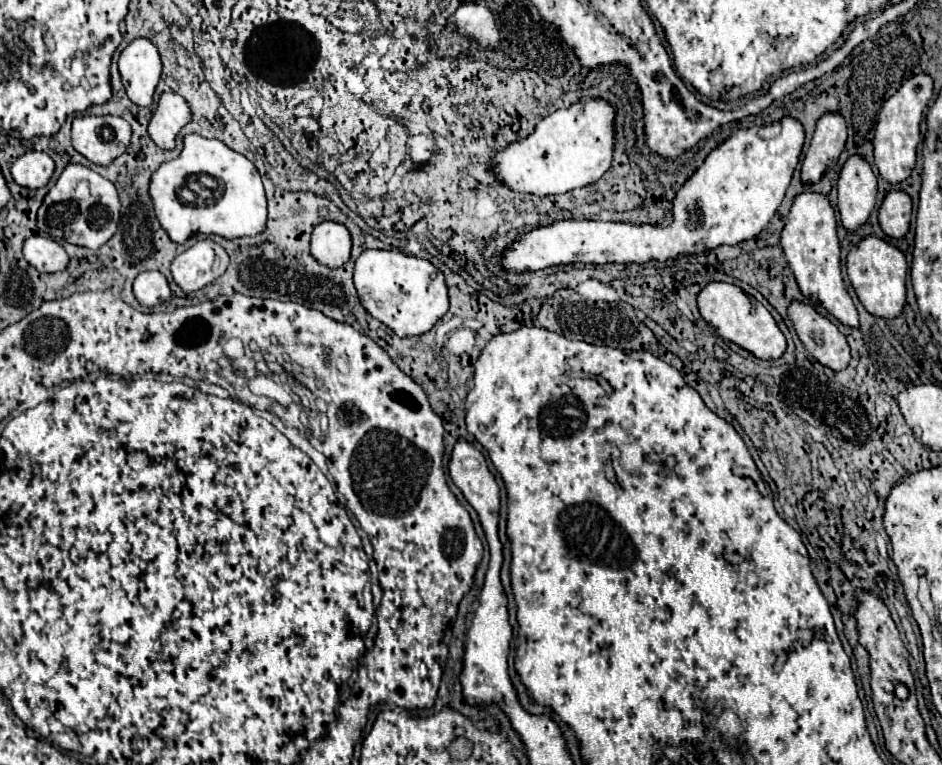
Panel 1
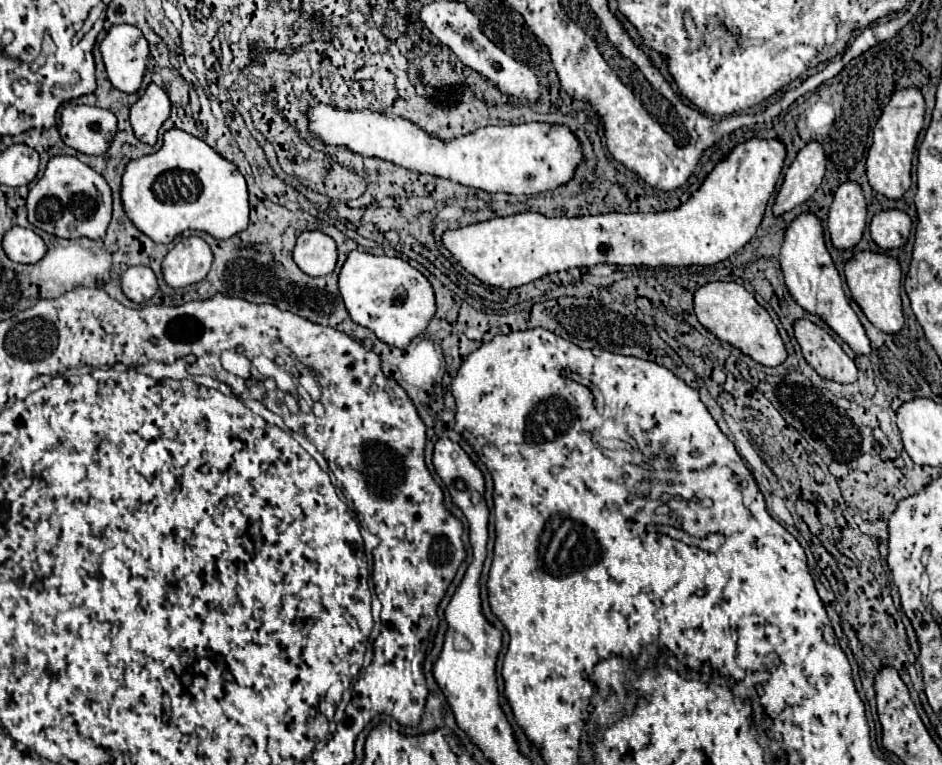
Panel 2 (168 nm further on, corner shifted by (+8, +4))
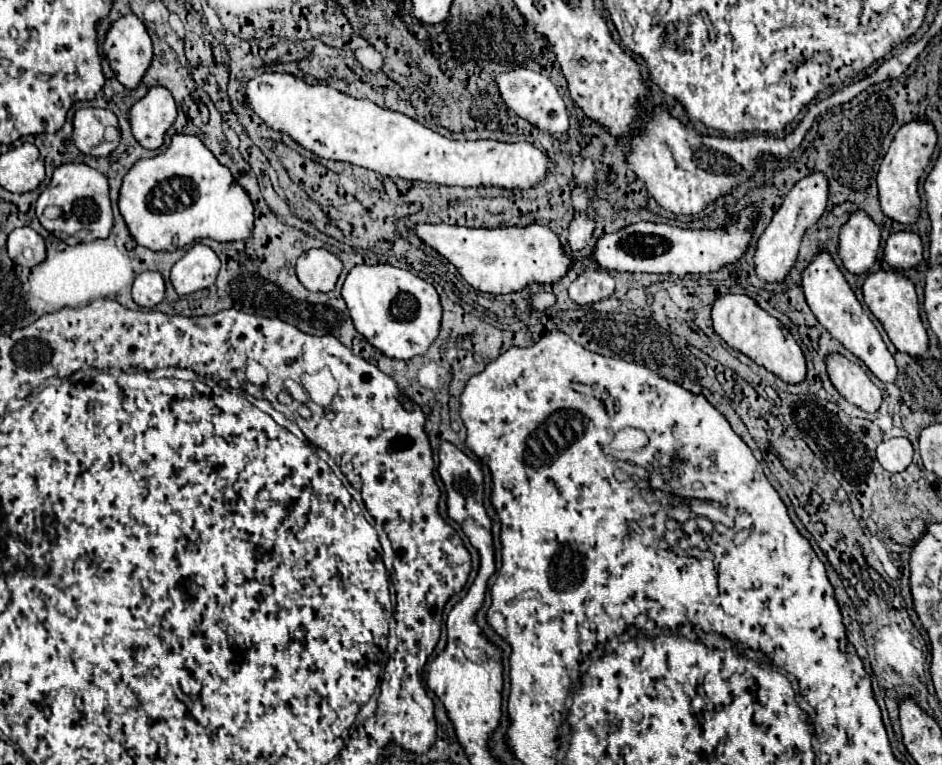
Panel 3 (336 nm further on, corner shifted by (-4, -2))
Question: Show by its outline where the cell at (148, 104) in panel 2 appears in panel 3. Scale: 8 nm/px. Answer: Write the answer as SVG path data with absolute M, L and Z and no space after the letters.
M152 87L130 109L128 121L134 139L146 149L158 149L164 143L166 129L176 119L176 103L168 89Z

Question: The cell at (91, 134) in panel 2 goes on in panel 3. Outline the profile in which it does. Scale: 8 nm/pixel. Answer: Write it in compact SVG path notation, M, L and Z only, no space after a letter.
M82 107L74 115L74 145L84 153L92 157L104 157L114 151L118 145L120 133L114 137L106 137L106 129L118 131L118 119L110 109L94 109L94 107Z

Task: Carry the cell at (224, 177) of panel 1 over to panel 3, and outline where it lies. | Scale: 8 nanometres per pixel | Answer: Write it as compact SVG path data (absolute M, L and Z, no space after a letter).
M174 135L164 153L152 159L138 159L122 179L118 209L128 225L130 237L152 251L174 251L204 237L214 241L240 241L248 239L254 227L254 207L250 197L194 135Z

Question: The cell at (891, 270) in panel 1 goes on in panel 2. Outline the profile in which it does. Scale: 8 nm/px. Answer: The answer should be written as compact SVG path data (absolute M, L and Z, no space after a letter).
M858 251L858 253L854 253L852 259L846 261L844 275L846 275L846 283L850 287L852 299L860 305L860 309L864 311L864 315L876 329L880 329L884 333L896 333L902 329L902 325L904 325L902 301L900 301L902 271L894 257L890 257L886 253Z

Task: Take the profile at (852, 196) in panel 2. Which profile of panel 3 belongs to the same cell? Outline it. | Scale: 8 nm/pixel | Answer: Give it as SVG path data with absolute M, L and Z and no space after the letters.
M858 211L840 231L838 255L846 271L854 275L866 273L874 263L880 249L880 227L864 213Z

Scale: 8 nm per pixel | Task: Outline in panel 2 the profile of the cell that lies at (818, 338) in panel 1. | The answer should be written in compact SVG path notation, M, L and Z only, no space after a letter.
M798 319L794 321L794 337L804 359L820 377L838 383L856 381L854 361L842 351L842 347L826 329L818 327L810 319Z

